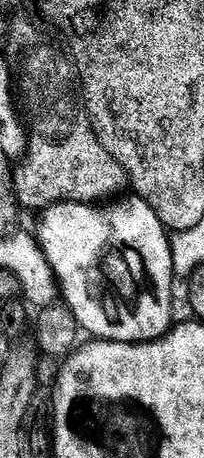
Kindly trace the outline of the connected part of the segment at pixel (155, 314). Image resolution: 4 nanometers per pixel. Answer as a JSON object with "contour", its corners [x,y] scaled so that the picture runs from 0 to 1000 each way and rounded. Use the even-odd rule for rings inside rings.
{"contour":[[[309,445],[211,459],[191,467],[196,546],[275,603],[309,664],[436,738],[755,745],[853,710],[853,662],[824,653],[824,633],[853,627],[828,520],[784,517],[770,485],[701,454],[490,454],[510,452]]]}

